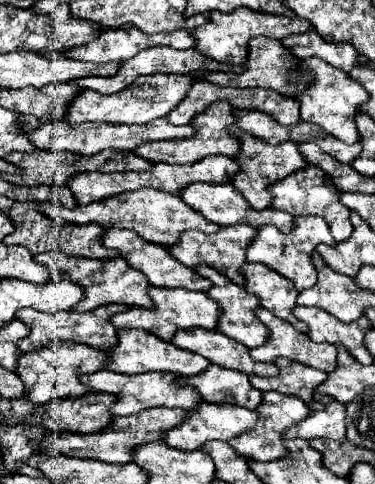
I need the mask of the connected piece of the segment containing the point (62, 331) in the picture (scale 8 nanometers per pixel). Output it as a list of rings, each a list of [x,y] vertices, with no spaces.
[[[107,304],[101,308],[95,308],[93,312],[39,312],[39,310],[21,310],[17,312],[17,320],[21,320],[31,332],[25,340],[21,340],[21,344],[17,344],[17,348],[21,348],[21,352],[33,352],[49,342],[55,340],[71,340],[77,344],[89,344],[91,348],[101,348],[101,350],[109,350],[115,342],[117,342],[117,330],[113,328],[113,324],[109,322],[113,314],[123,312],[127,306],[123,304]]]

